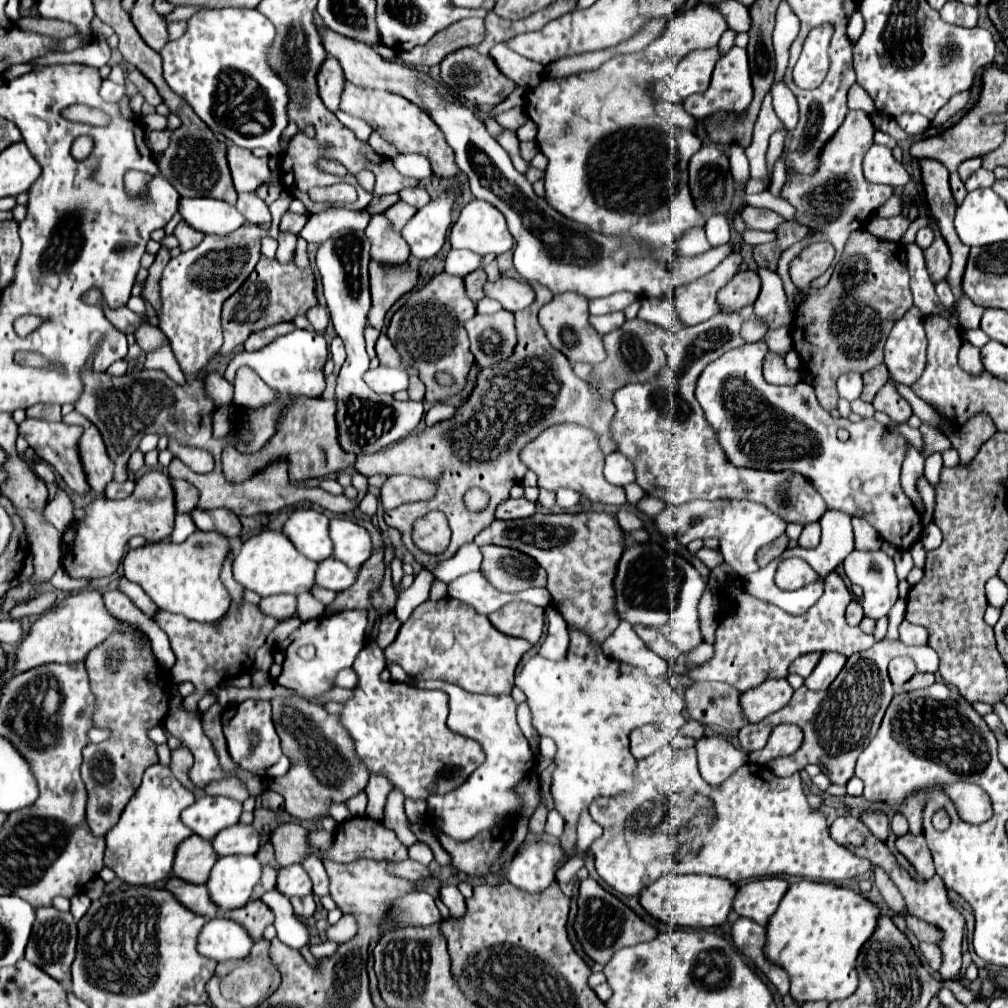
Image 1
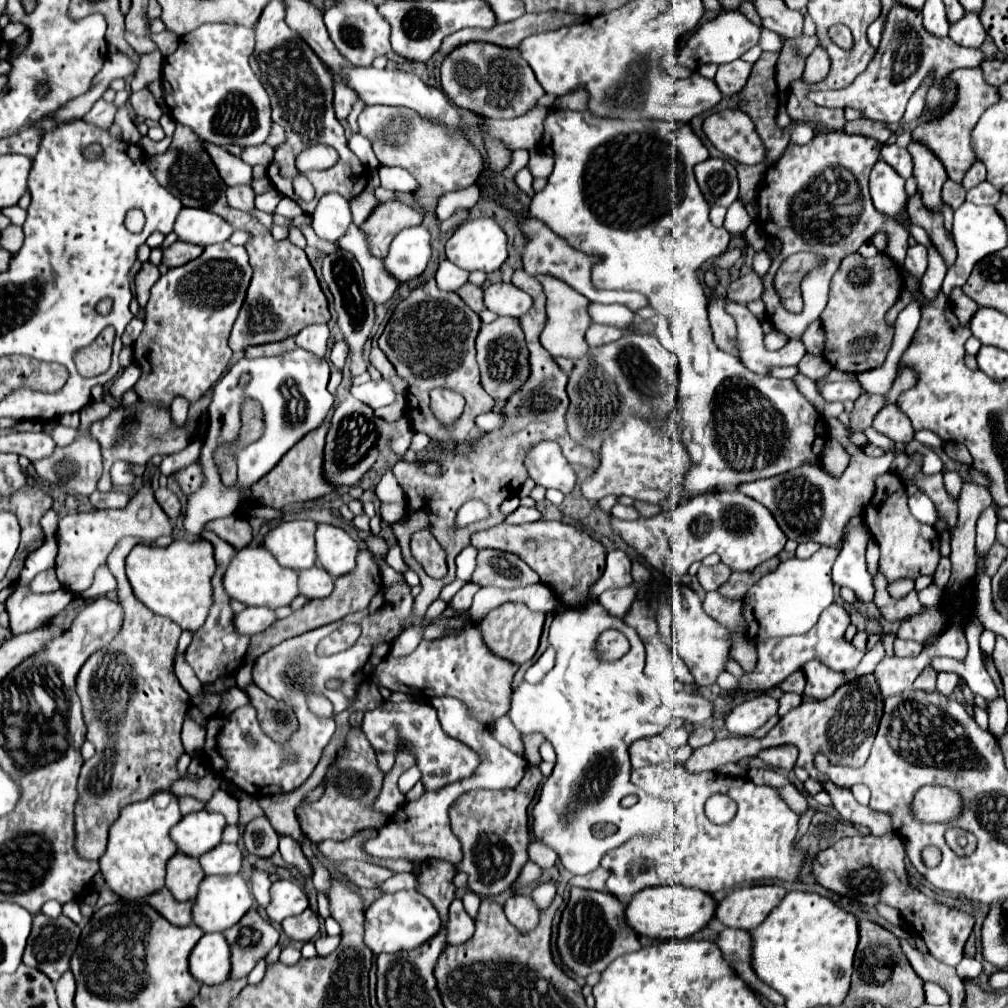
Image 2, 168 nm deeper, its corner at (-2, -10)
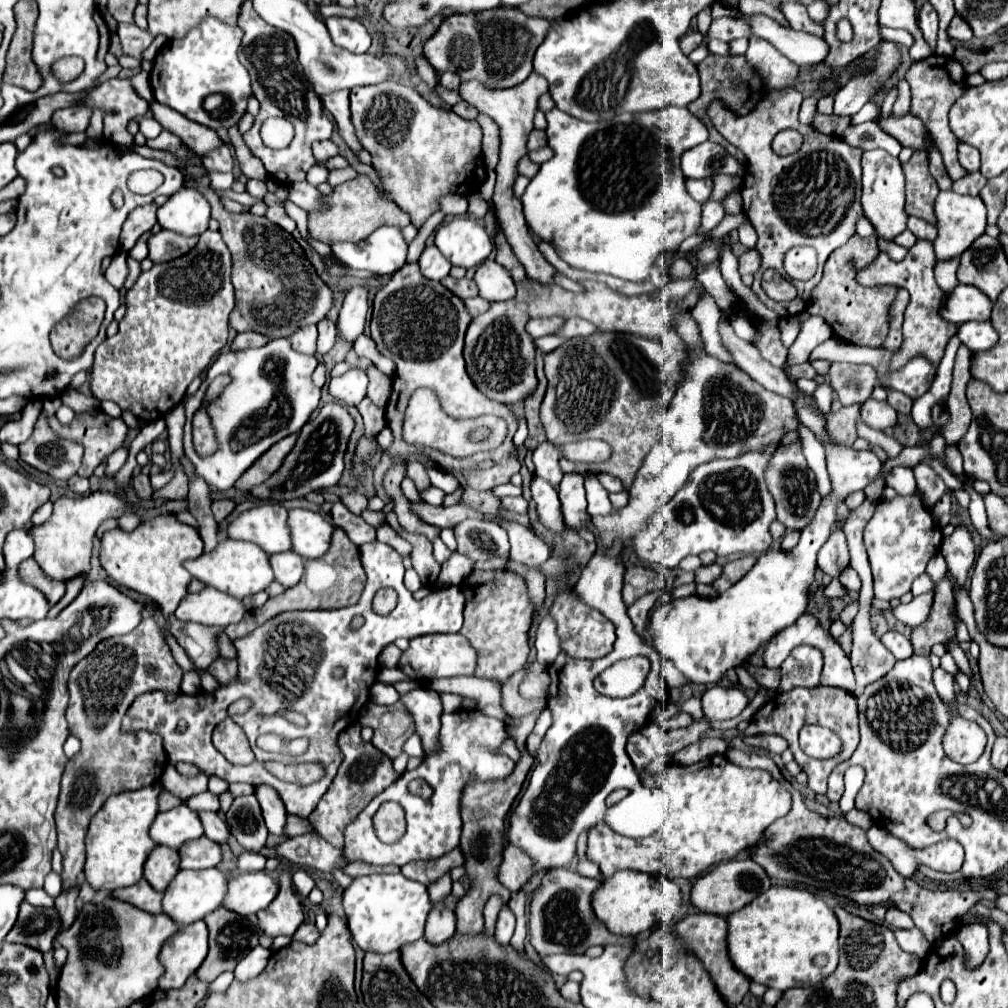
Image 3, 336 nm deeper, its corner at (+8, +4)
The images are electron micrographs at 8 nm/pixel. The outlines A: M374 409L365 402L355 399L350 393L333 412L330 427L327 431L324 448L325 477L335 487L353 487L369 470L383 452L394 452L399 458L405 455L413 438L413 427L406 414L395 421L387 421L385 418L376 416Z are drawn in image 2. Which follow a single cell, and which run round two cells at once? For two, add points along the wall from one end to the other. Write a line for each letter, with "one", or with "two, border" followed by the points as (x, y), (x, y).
A: one

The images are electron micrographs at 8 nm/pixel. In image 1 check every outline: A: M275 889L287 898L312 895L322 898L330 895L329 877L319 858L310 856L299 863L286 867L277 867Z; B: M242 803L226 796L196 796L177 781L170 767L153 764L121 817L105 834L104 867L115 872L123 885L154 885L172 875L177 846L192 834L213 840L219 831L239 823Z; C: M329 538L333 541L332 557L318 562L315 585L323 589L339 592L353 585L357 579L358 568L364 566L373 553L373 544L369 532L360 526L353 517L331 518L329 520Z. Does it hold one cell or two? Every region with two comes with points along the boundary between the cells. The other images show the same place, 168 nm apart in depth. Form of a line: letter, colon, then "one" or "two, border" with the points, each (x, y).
A: two, border (299, 862), (308, 875), (313, 892)
B: two, border (197, 796), (179, 814), (180, 819), (194, 833)
C: two, border (331, 557), (335, 557), (349, 568), (357, 570)

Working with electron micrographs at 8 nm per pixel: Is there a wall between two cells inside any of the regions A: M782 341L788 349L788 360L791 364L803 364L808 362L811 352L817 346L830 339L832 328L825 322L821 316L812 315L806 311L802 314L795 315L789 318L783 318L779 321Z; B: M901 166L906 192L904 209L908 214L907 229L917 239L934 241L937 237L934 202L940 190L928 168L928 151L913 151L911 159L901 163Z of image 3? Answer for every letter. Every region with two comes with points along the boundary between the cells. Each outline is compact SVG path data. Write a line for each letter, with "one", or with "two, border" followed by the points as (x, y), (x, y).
A: two, border (798, 315), (800, 329), (788, 349)
B: two, border (908, 217), (914, 215), (933, 223)

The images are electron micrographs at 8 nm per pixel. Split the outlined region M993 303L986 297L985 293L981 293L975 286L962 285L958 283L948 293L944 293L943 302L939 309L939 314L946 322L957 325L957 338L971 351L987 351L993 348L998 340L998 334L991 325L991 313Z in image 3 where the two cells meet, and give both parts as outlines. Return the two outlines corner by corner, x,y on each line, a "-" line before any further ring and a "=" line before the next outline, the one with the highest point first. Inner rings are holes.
958,283
957,286
953,287
948,293
944,293
943,302
939,309
939,314
946,322
961,325
964,322
976,321
983,322
991,319
993,303
986,297
985,293
981,293
975,286
962,285
=
990,320
983,322
964,322
956,329
957,338
971,351
987,351
993,348
998,340
998,334

